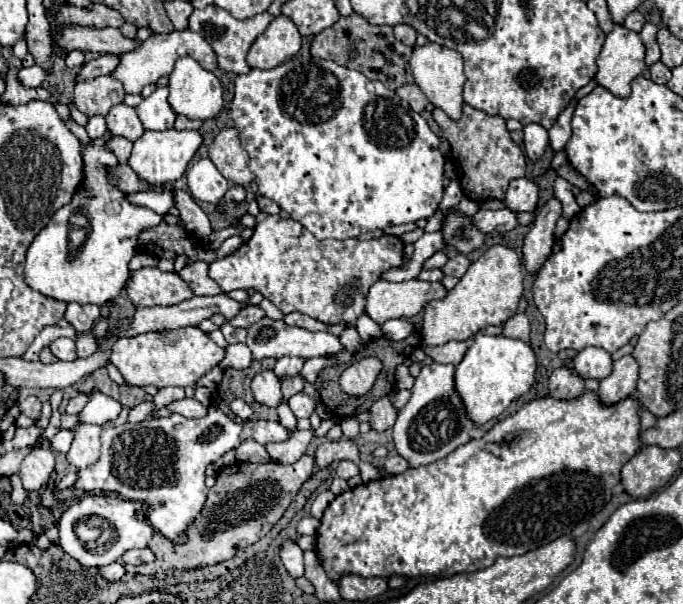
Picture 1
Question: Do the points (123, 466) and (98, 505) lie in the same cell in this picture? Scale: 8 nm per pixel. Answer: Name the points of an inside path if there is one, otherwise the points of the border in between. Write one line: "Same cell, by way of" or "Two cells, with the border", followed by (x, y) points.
Two cells, with the border (99, 493), (115, 494), (128, 500), (143, 503), (146, 519), (151, 523), (156, 532)

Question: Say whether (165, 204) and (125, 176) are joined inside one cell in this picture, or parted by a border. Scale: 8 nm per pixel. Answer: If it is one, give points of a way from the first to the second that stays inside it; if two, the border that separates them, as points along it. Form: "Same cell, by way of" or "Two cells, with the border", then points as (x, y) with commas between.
Two cells, with the border (127, 195), (149, 191), (172, 191)

